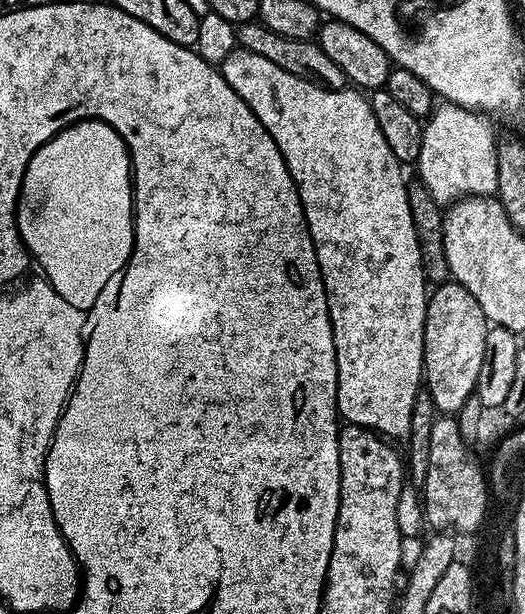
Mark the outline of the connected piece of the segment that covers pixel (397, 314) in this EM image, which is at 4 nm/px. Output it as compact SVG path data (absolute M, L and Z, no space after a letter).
M242 49L231 52L221 65L223 80L249 105L249 109L265 125L269 137L277 145L285 165L295 182L297 193L301 197L301 205L305 213L307 228L313 241L313 249L317 253L317 265L321 269L323 288L327 294L327 308L333 329L333 345L337 361L337 385L335 386L335 406L340 416L344 415L347 423L356 423L359 427L378 433L383 437L391 435L407 435L411 431L411 414L415 411L415 398L421 395L423 378L423 338L425 337L425 317L427 316L427 300L429 284L423 275L421 265L421 249L417 245L417 228L413 225L413 213L409 213L409 179L403 176L404 164L389 149L389 141L381 134L381 125L377 125L377 117L373 117L371 100L362 90L350 86L341 89L325 89L305 81L301 77L293 77L293 73L285 73L278 65L273 65L269 57L260 57L258 53L249 53Z

